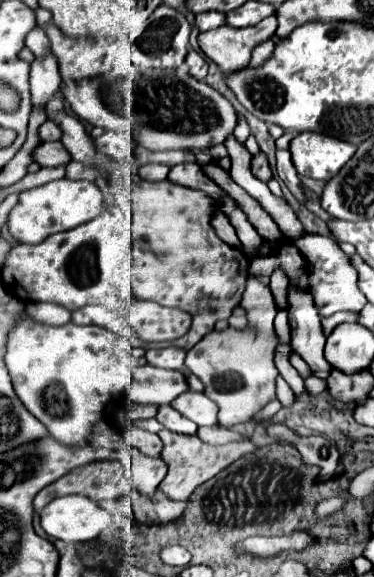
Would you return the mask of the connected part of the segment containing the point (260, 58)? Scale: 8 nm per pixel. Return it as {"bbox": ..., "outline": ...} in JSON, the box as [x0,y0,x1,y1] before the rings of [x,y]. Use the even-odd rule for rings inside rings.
{"bbox":[250,45,272,67],"outline":[[[258,45],[258,47],[252,51],[252,61],[250,61],[250,65],[252,65],[252,67],[262,65],[270,55],[272,55],[272,49],[266,49],[264,45]]]}

